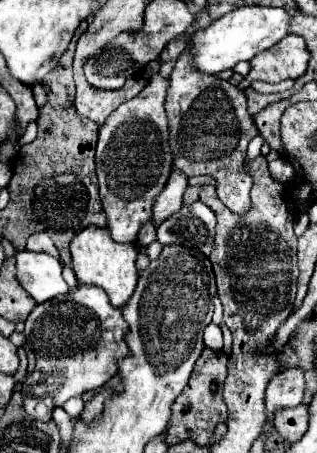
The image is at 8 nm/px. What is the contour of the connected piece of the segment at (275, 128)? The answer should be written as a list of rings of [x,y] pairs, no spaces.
[[[290,98],[280,100],[276,104],[266,106],[262,112],[258,112],[254,116],[254,122],[256,122],[260,136],[270,144],[272,150],[280,150],[280,116],[290,104],[292,104]]]

